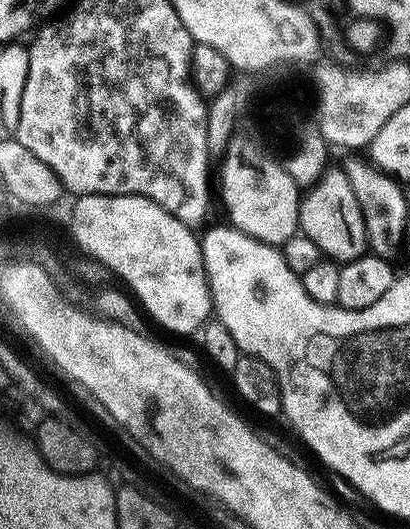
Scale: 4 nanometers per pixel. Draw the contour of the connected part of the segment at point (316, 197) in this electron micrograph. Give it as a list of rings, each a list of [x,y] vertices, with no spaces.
[[[329,167],[321,174],[319,182],[303,195],[300,202],[299,231],[310,238],[310,242],[318,246],[320,253],[333,262],[357,260],[369,251],[364,212],[358,198],[354,198],[350,178],[346,178],[343,167]]]

